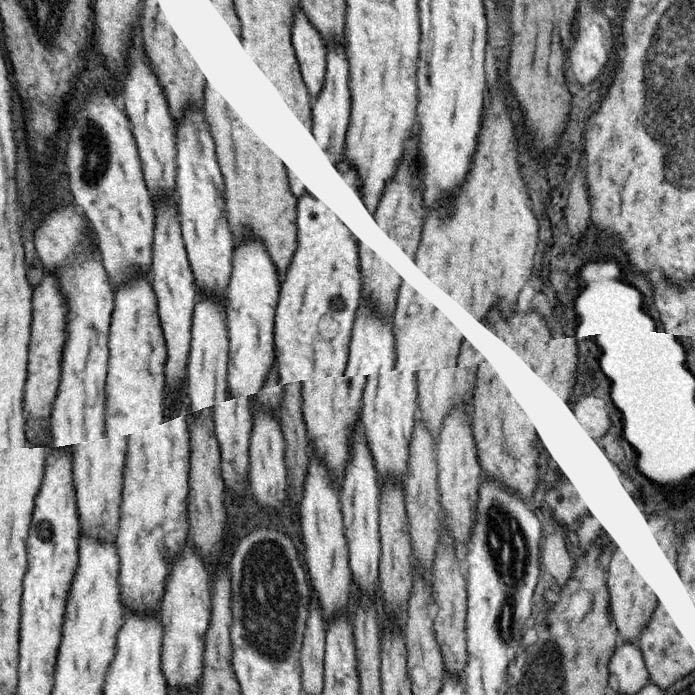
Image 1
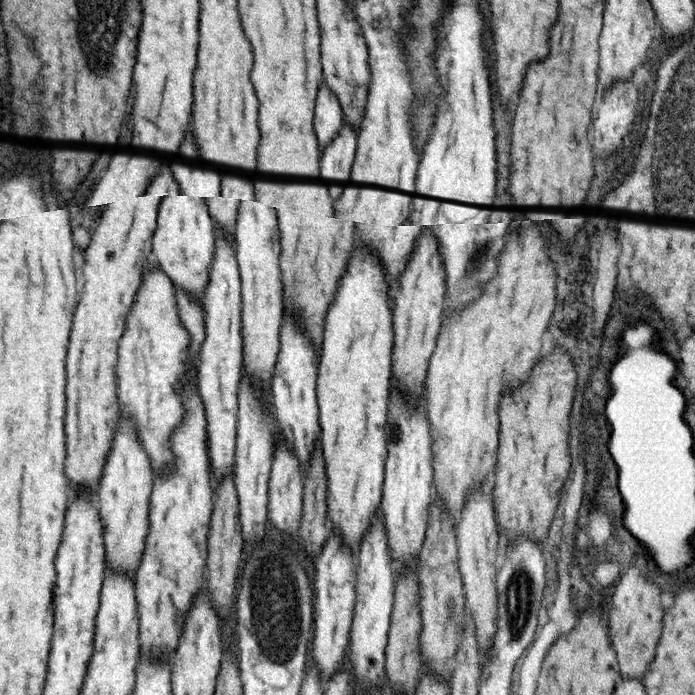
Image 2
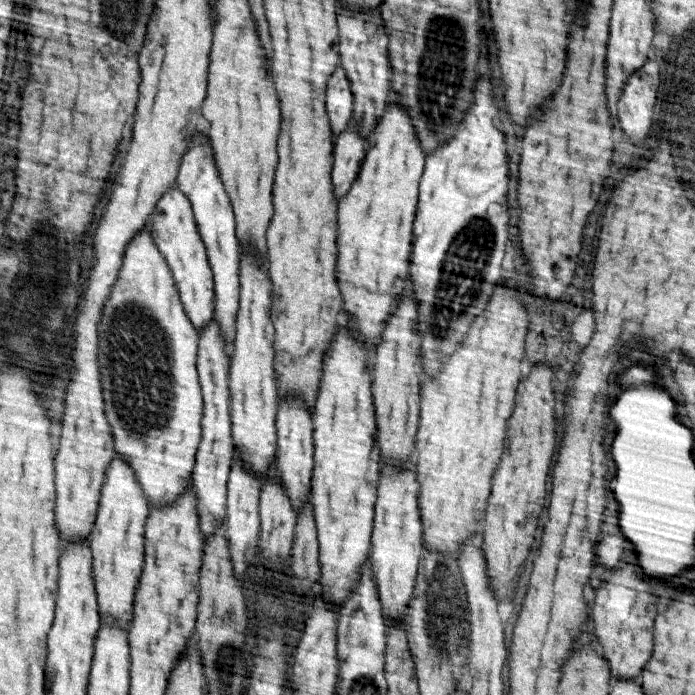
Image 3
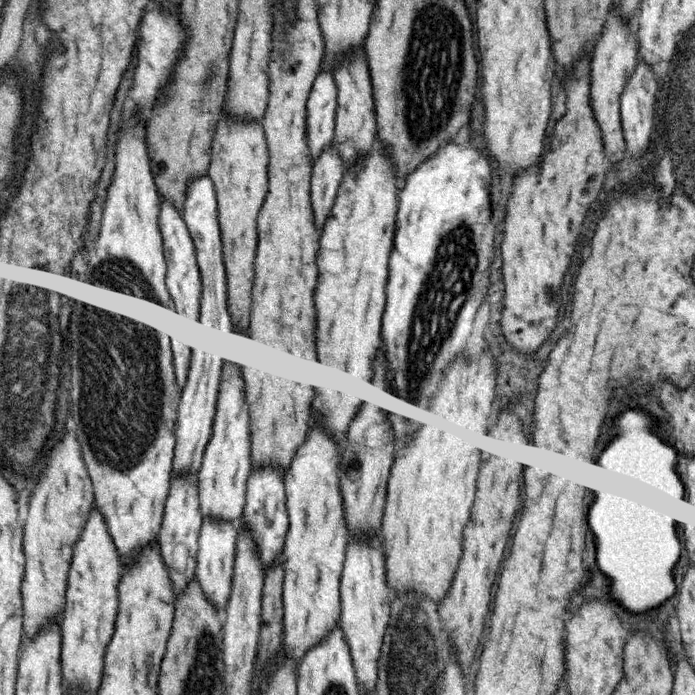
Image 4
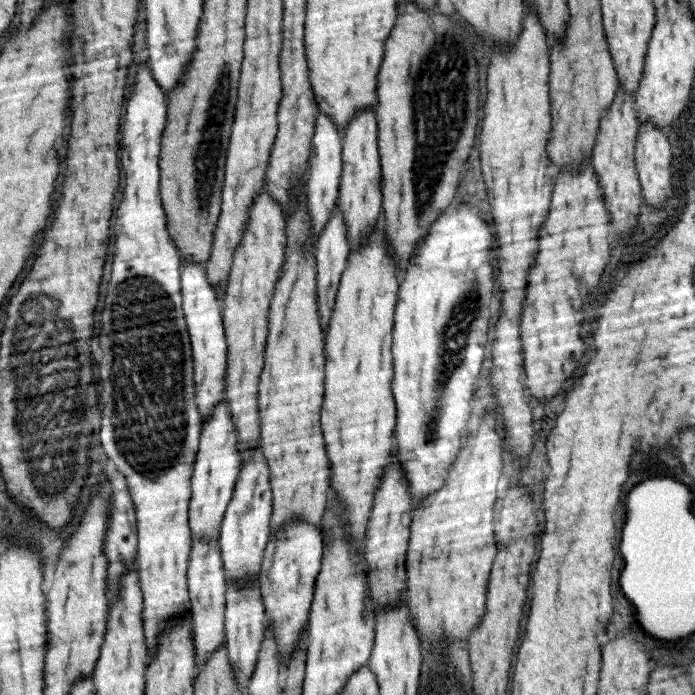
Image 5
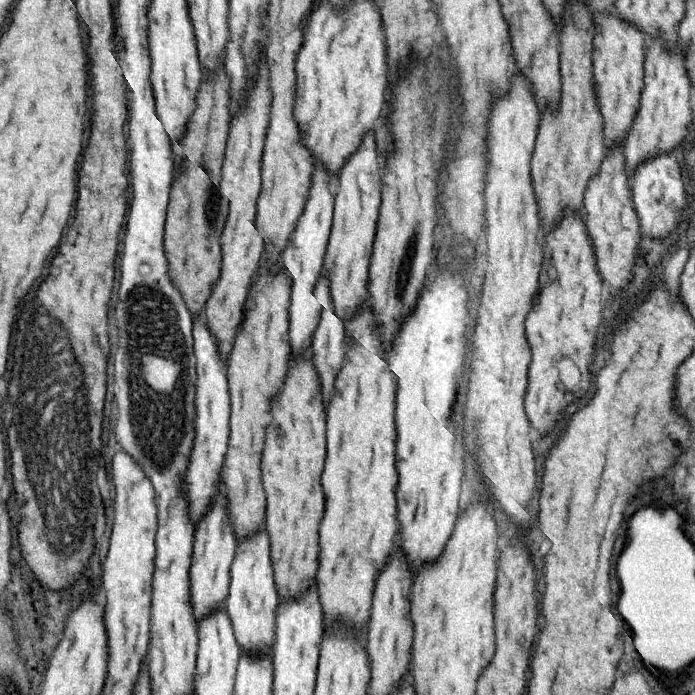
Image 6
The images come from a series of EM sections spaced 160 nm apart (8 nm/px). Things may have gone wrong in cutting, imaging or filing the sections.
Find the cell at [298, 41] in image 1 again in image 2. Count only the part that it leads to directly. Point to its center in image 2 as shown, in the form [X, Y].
[328, 120]

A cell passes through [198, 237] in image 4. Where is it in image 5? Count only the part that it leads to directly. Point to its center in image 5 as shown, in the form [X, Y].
[215, 470]

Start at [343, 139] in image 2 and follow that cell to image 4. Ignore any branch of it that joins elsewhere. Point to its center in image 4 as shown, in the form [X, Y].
[326, 173]

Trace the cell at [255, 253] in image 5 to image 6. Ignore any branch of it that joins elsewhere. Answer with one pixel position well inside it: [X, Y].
[257, 366]

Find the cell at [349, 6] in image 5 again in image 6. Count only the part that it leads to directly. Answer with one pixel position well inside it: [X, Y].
[341, 75]

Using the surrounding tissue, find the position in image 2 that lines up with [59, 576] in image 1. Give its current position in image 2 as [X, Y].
[85, 535]

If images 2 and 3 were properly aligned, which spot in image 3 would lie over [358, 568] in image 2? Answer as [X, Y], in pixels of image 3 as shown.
[352, 542]

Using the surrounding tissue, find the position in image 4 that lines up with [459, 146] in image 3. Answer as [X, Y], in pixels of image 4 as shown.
[448, 132]

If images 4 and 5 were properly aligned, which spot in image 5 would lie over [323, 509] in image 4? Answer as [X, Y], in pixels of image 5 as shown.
[348, 512]

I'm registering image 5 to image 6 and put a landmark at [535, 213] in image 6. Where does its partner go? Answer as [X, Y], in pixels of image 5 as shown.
[540, 219]

